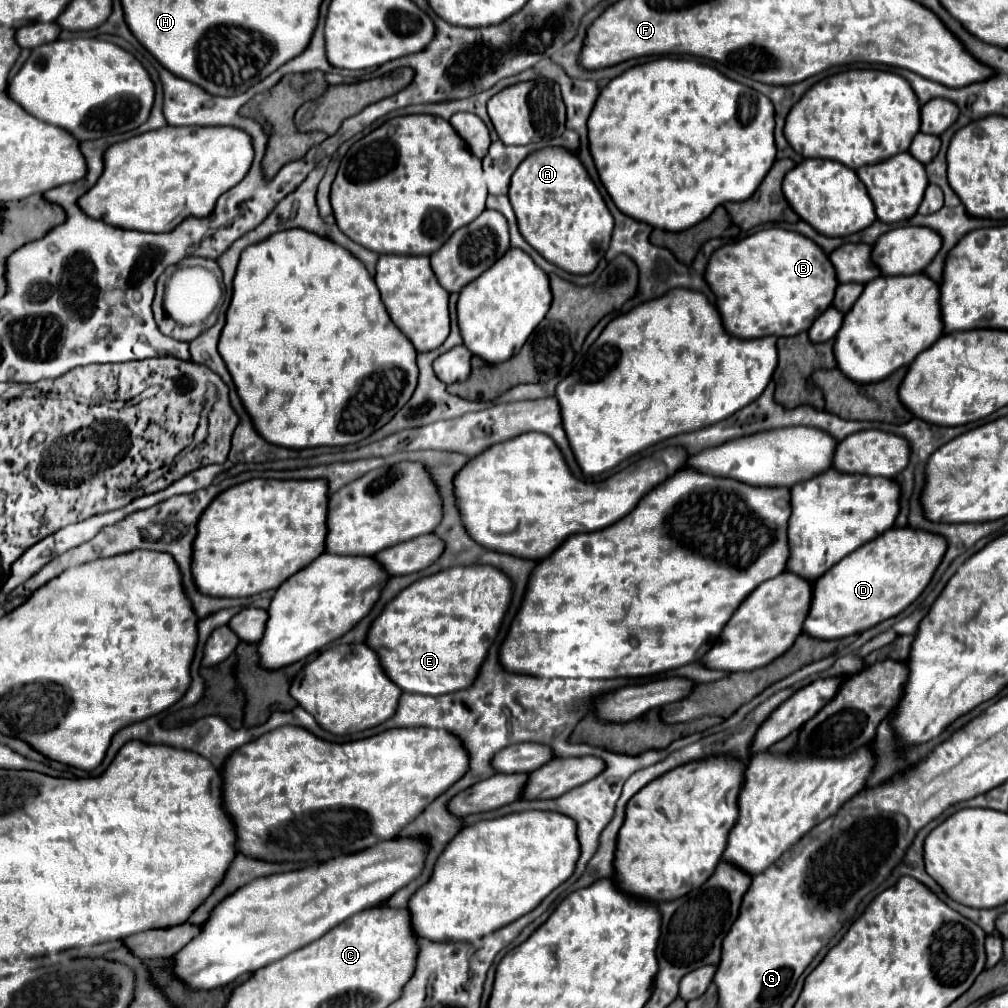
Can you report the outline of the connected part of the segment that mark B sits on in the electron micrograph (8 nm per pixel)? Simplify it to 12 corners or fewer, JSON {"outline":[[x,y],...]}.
{"outline":[[781,228],[717,248],[705,280],[737,338],[831,306],[827,254]]}

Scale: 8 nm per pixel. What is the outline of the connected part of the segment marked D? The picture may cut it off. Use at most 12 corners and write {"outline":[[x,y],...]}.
{"outline":[[891,528],[813,584],[803,632],[861,634],[903,612],[947,542]]}

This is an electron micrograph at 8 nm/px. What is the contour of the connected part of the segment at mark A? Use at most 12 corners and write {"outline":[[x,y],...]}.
{"outline":[[563,146],[531,152],[509,188],[523,238],[589,274],[613,216]]}

